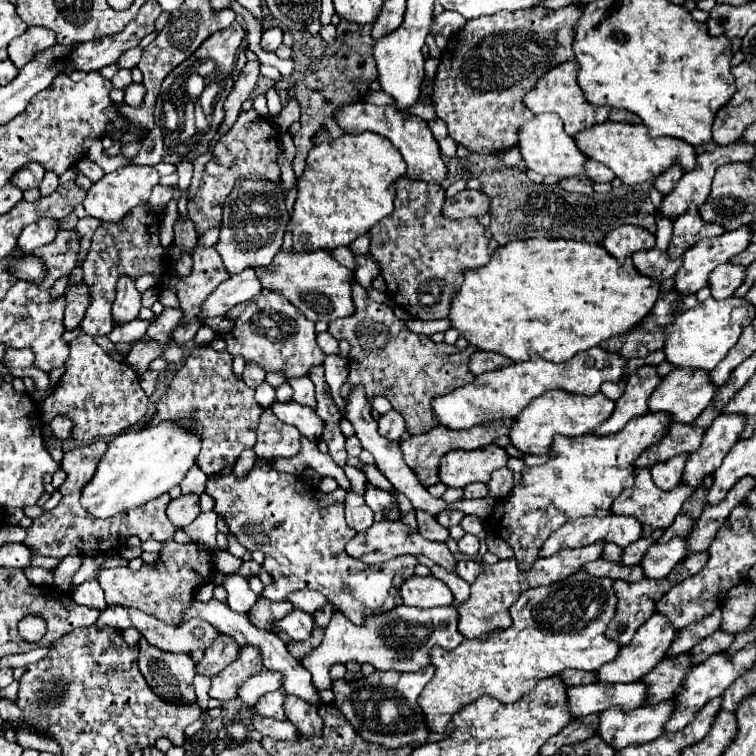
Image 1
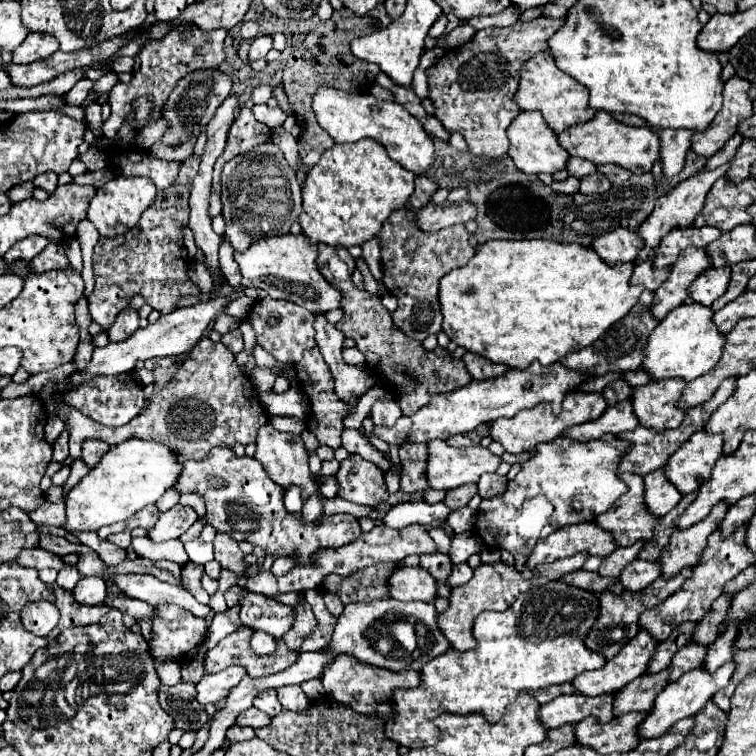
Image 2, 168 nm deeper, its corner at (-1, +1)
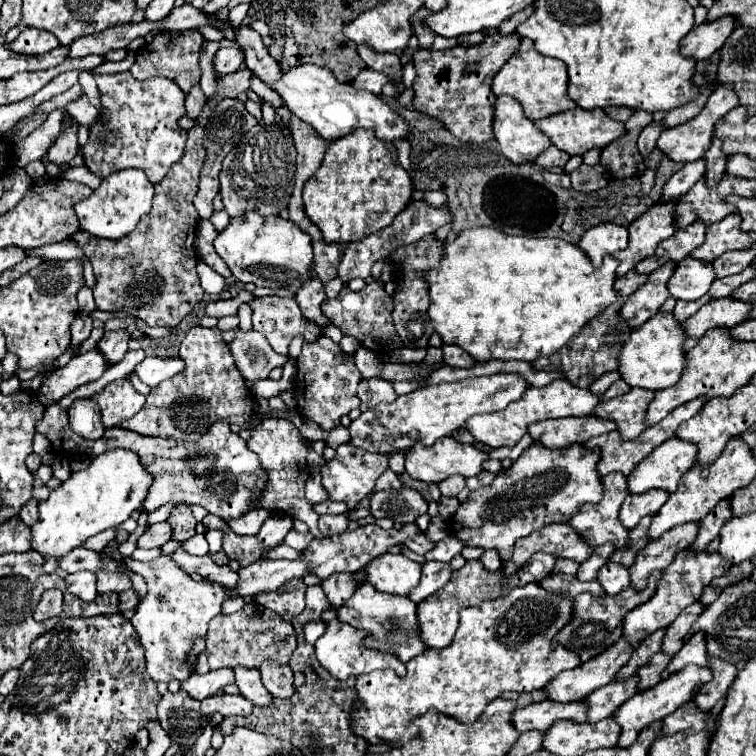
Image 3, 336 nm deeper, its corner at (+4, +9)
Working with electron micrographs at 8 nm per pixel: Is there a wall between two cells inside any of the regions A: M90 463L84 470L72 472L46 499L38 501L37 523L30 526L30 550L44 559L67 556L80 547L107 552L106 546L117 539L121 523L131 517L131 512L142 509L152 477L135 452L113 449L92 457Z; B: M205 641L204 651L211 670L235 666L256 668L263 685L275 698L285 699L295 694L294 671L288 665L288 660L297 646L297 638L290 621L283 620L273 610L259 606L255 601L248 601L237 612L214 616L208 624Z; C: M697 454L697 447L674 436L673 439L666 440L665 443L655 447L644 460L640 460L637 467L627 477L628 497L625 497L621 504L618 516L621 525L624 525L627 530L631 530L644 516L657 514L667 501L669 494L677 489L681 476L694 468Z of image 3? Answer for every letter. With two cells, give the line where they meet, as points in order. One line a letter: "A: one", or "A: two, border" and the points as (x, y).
A: two, border (118, 528), (114, 526), (96, 533), (83, 544), (84, 546)
B: two, border (287, 664), (272, 658), (266, 658), (258, 668)
C: two, border (668, 494), (663, 490), (649, 490), (643, 494), (628, 495)

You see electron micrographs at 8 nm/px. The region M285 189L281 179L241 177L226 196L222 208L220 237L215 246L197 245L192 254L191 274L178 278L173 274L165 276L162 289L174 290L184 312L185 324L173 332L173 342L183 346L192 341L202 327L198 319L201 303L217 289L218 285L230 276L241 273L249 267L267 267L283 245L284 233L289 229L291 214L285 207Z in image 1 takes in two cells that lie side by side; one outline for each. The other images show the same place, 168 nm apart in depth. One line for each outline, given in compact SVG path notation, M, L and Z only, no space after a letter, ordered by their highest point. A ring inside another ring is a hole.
M241 177L234 184L222 208L220 237L215 244L229 276L249 267L267 267L275 255L282 251L284 233L289 229L291 219L285 200L281 179Z
M197 245L191 252L193 258L193 267L191 274L185 278L178 278L173 274L165 276L162 289L174 290L180 301L180 309L184 312L185 324L181 328L177 328L173 332L173 342L183 346L187 341L192 341L199 329L202 327L201 321L198 319L198 313L201 303L207 300L207 297L217 289L218 285L229 278L229 273L221 260L221 256L215 249L215 246L201 247Z

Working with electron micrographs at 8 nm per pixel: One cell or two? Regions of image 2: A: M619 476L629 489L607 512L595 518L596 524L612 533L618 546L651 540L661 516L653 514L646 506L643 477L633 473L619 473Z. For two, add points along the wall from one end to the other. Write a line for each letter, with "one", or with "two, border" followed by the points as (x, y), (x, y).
A: one

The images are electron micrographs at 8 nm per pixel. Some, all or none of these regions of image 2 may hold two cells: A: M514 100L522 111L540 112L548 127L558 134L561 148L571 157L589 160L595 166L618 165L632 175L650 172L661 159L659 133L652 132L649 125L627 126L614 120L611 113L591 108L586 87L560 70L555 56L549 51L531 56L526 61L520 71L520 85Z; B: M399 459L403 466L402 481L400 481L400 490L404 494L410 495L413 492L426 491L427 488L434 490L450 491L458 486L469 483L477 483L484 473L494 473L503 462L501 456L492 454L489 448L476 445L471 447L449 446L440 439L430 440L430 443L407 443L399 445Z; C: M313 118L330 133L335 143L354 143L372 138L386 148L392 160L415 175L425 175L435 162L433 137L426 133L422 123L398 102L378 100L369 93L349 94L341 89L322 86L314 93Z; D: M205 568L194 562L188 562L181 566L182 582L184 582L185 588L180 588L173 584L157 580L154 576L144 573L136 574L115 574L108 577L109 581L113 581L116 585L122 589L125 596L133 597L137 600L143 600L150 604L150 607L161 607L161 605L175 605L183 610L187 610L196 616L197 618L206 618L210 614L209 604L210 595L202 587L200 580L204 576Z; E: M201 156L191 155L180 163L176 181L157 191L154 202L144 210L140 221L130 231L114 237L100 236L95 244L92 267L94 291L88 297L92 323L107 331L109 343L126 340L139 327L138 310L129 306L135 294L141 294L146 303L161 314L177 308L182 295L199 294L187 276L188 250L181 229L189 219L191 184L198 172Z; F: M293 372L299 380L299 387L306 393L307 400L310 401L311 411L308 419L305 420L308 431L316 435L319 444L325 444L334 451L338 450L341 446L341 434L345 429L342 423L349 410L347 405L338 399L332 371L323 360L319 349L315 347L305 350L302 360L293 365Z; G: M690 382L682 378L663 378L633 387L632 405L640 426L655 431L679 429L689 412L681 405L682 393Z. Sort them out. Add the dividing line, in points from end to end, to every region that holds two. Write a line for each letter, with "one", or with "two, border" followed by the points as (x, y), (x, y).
A: two, border (599, 111), (587, 121), (570, 125), (558, 134)
B: two, border (428, 443), (426, 476), (429, 486)
C: one
D: two, border (184, 588), (202, 604), (206, 605)
E: two, border (128, 304), (116, 317), (106, 330)
F: one
G: one

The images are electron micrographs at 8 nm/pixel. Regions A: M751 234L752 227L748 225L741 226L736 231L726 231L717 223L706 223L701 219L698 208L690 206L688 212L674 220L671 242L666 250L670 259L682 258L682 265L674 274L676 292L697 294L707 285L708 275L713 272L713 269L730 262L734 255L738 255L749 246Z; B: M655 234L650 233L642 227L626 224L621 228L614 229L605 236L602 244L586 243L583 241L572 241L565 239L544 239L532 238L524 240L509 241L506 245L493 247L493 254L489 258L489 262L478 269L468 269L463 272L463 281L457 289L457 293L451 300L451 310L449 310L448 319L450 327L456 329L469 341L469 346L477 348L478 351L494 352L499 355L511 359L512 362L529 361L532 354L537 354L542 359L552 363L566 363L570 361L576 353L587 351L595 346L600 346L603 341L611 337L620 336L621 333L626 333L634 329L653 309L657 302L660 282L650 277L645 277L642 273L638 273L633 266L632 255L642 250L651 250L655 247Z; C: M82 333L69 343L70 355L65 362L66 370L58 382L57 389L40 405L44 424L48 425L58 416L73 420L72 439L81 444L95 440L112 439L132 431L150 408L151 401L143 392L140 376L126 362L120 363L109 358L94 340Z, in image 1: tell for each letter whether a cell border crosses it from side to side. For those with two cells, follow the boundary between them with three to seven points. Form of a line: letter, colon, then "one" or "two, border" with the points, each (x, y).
A: two, border (726, 231), (717, 236), (709, 236), (697, 240), (682, 257)
B: two, border (602, 244), (619, 263), (623, 263), (631, 256)
C: one

